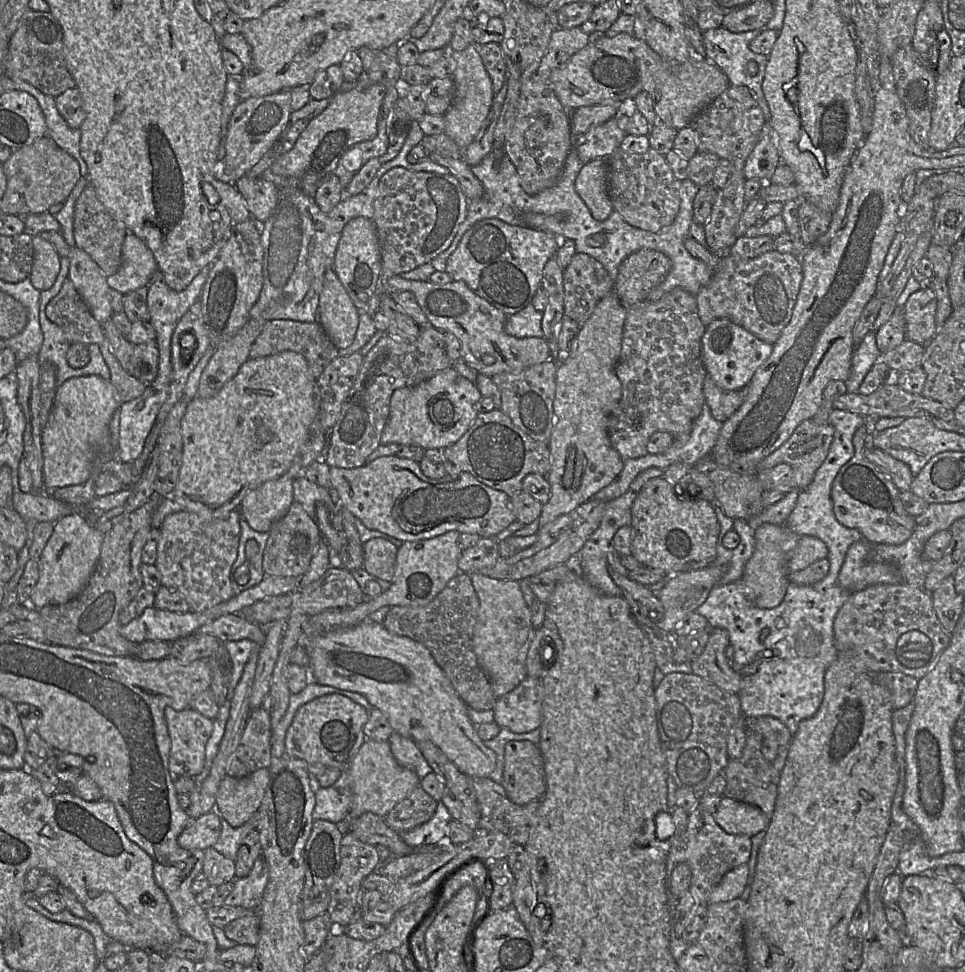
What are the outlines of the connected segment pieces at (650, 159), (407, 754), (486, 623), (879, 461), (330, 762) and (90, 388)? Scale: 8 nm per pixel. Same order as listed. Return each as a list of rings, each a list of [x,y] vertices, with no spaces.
[[[650,148],[643,154],[617,149],[607,158],[607,191],[613,209],[631,226],[658,232],[671,225],[680,207],[681,181],[676,179],[665,156]]]
[[[393,732],[388,742],[397,763],[414,771],[420,780],[433,771],[412,739]]]
[[[479,572],[469,574],[479,599],[472,647],[478,665],[489,678],[498,699],[515,689],[527,677],[526,658],[535,633],[531,609],[525,602],[517,580],[491,578]]]
[[[877,448],[870,450],[865,449],[864,455],[866,459],[885,474],[900,491],[910,491],[914,476],[907,464]]]
[[[326,694],[317,697],[296,712],[286,733],[285,754],[305,761],[312,778],[328,769],[345,770],[366,740],[363,728],[369,712],[346,696]]]
[[[97,375],[73,377],[57,388],[54,403],[42,436],[45,486],[55,490],[86,482],[96,474],[95,461],[110,443],[110,421],[122,402],[113,384]]]

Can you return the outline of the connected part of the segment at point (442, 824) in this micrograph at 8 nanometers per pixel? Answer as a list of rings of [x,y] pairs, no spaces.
[[[437,802],[433,816],[425,823],[400,834],[413,849],[427,844],[442,845],[448,840],[448,824],[452,819],[446,806]]]

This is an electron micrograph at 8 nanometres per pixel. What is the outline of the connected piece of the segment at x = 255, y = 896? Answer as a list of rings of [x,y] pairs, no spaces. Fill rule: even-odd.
[[[261,854],[247,876],[233,881],[233,890],[225,899],[224,905],[258,911],[268,880],[268,864]]]

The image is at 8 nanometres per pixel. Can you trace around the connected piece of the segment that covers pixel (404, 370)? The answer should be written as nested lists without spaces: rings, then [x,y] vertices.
[[[429,322],[428,325],[420,327],[419,336],[412,343],[402,342],[385,334],[363,357],[355,382],[343,401],[339,417],[330,432],[322,461],[330,467],[346,469],[366,464],[367,457],[381,444],[380,438],[389,417],[390,399],[393,392],[400,388],[418,385],[450,367],[453,367],[453,361],[446,354],[443,332],[432,327]]]

